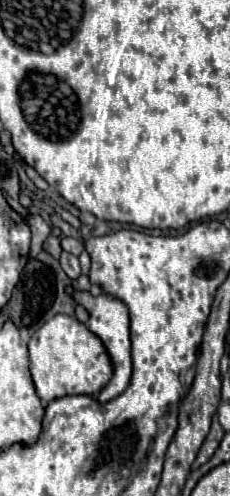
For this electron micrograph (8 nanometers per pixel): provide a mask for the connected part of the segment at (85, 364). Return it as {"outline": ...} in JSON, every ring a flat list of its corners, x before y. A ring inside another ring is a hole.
{"outline":[[67,314,53,316,43,328,39,328,29,342,31,376,35,376,35,390,45,406,55,398,69,394,97,396,113,376,111,356,105,350,99,336,95,336,85,324]]}

